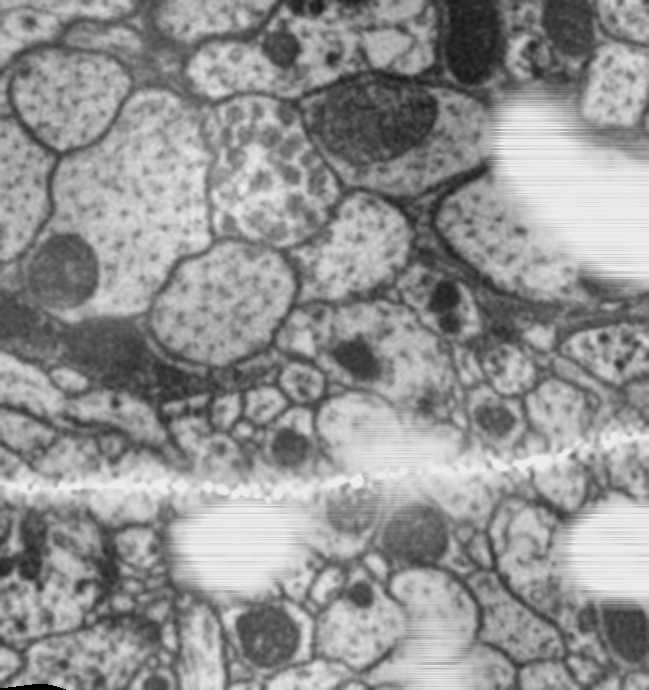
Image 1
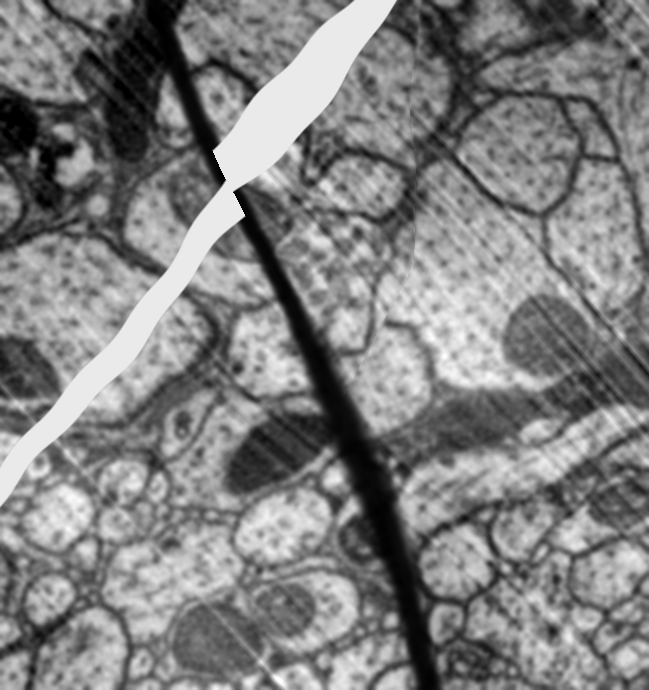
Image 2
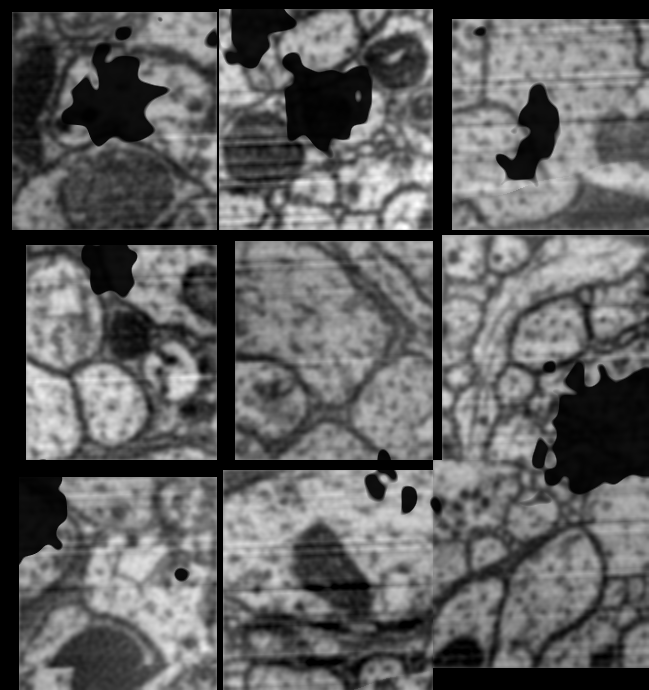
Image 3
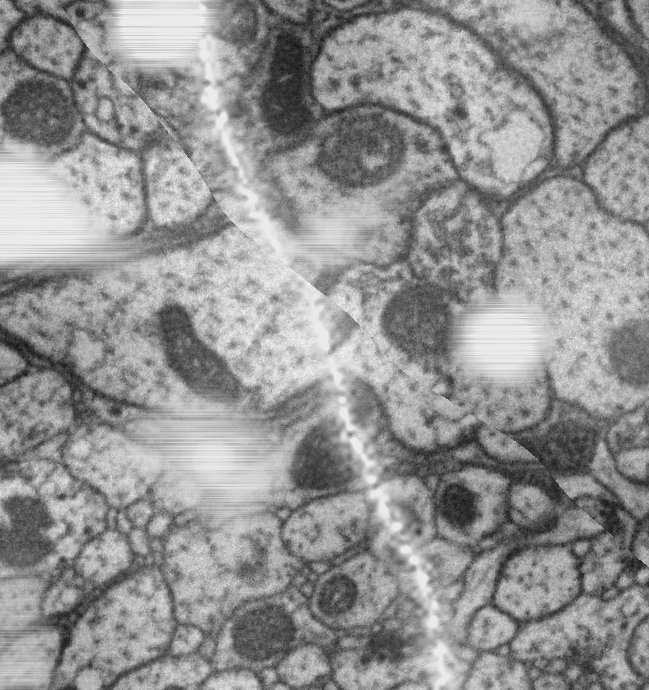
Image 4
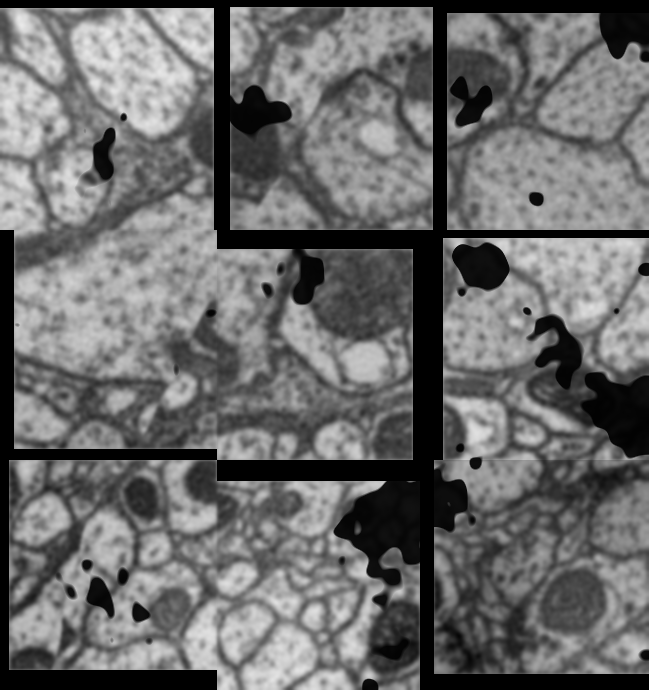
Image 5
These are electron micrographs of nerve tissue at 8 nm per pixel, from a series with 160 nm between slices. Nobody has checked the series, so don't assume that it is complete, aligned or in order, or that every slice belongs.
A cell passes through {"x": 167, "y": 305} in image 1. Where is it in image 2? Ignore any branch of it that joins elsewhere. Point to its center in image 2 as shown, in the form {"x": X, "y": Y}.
{"x": 366, "y": 387}

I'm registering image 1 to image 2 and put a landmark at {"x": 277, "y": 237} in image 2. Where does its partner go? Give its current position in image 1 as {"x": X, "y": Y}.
{"x": 293, "y": 132}

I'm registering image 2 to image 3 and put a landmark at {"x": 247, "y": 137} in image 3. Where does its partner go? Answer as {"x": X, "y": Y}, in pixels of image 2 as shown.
{"x": 209, "y": 636}

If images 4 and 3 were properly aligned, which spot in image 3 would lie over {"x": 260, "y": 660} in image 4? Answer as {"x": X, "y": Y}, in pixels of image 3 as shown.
{"x": 261, "y": 184}

